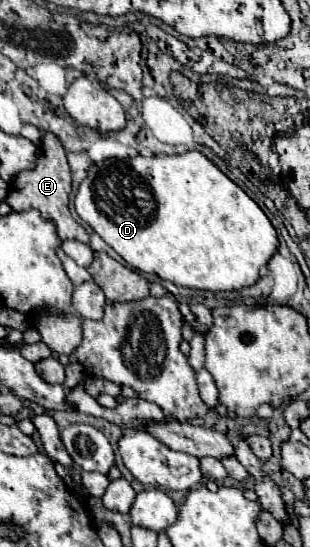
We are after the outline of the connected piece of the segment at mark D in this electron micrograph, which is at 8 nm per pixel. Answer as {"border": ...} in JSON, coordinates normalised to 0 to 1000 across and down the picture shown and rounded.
{"border":[[[639,274],[561,285],[439,285],[297,300],[277,329],[245,351],[239,380],[252,395],[426,490],[497,497],[523,512],[548,512],[594,527],[723,534],[813,523],[871,468],[897,457],[897,431],[865,395],[774,340],[729,325],[710,307]]]}

